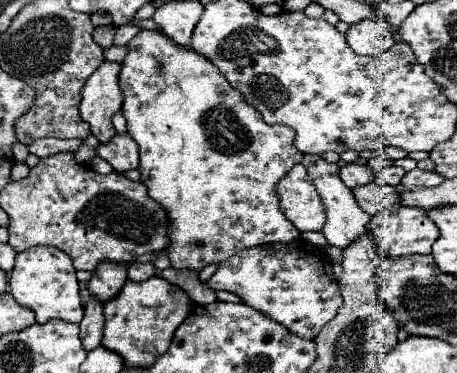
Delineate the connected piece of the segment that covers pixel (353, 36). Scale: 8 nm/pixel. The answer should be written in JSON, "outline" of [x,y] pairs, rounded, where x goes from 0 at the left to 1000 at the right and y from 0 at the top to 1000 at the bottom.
{"outline":[[[794,51],[764,72],[759,115],[781,147],[834,147],[864,121],[864,105],[842,56]]]}

